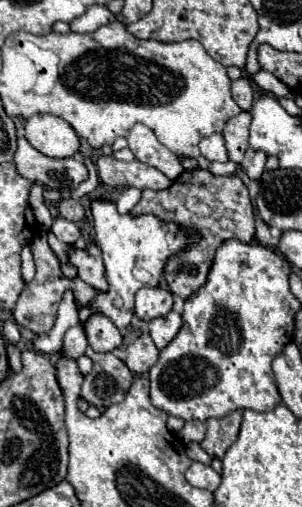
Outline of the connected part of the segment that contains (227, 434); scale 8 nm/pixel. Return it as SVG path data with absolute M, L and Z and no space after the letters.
M232 411L226 417L220 419L208 419L206 421L206 439L200 443L204 451L210 457L222 459L226 449L236 441L236 435L240 431L240 421L242 421L242 411Z

